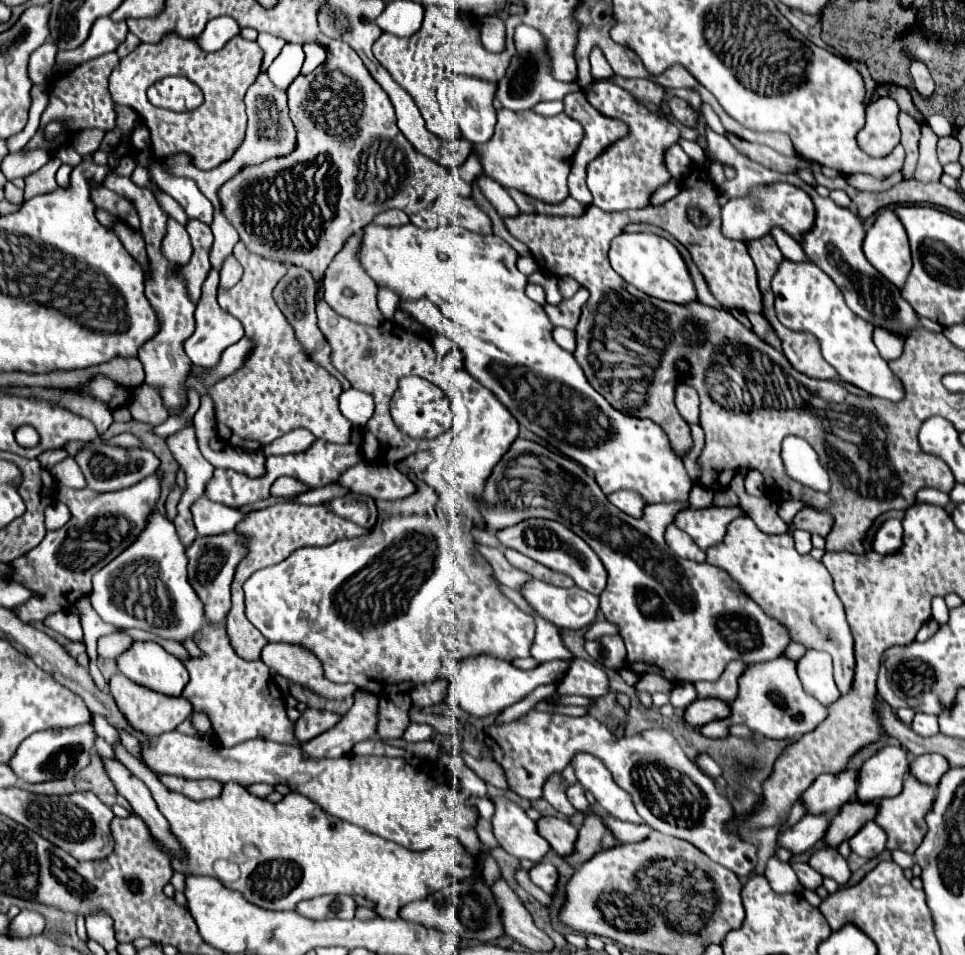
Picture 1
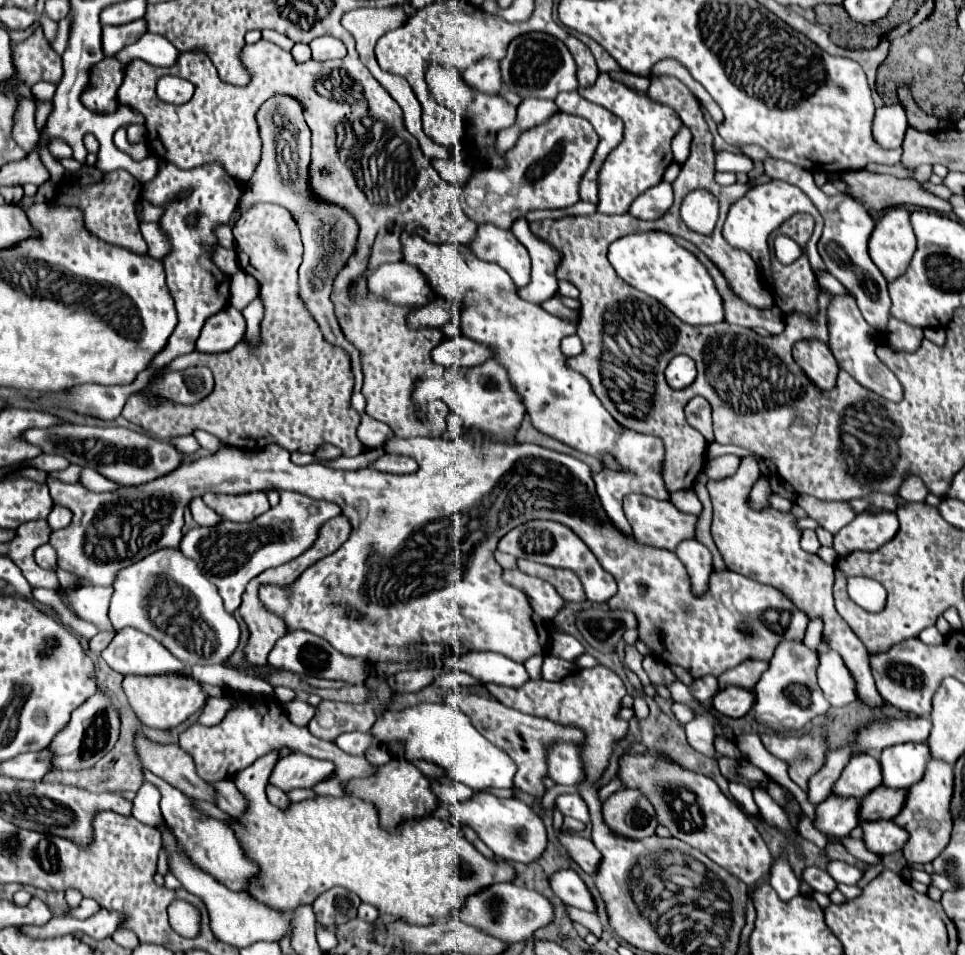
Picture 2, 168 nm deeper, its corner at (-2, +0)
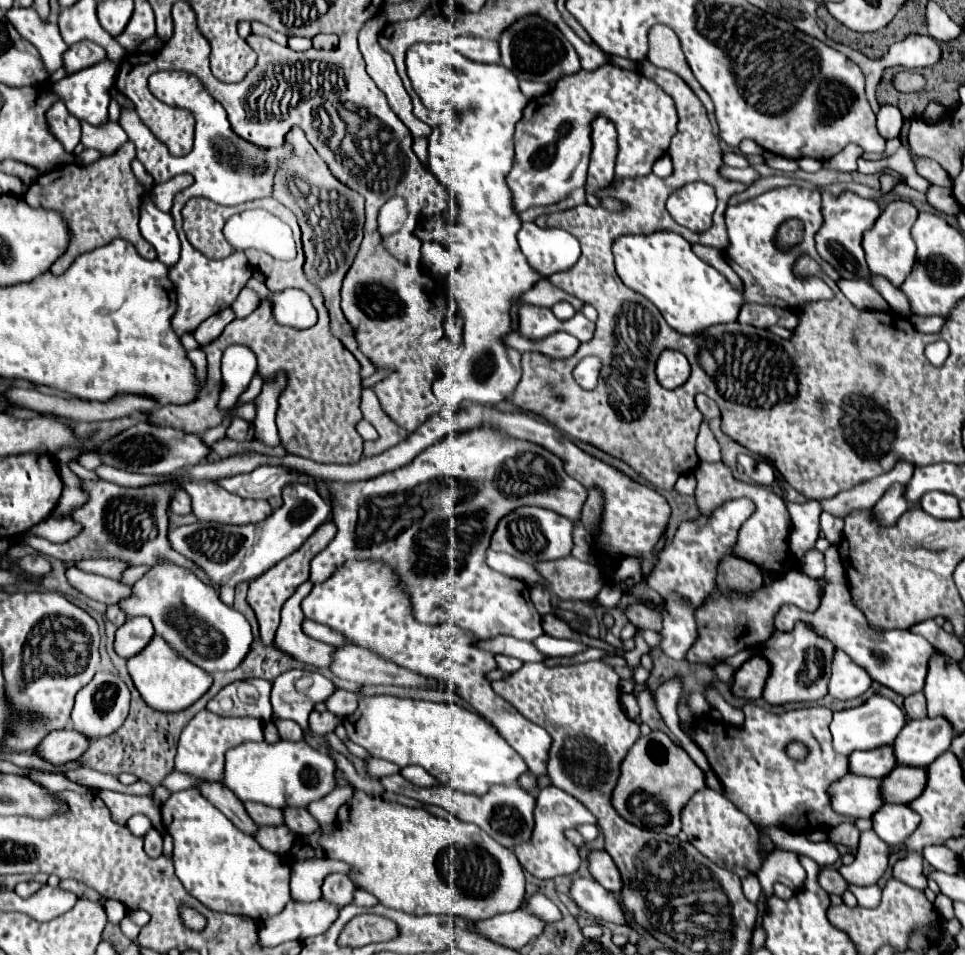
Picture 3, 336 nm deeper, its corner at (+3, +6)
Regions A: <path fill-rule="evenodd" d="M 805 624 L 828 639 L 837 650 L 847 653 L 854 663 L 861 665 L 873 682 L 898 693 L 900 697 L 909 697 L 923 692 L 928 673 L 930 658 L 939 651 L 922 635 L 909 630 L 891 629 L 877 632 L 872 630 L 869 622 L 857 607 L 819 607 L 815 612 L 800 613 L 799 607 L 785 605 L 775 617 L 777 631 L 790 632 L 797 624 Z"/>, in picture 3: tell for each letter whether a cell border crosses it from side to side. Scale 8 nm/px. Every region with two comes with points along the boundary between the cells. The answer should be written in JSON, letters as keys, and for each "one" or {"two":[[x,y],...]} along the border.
{"A":"one"}

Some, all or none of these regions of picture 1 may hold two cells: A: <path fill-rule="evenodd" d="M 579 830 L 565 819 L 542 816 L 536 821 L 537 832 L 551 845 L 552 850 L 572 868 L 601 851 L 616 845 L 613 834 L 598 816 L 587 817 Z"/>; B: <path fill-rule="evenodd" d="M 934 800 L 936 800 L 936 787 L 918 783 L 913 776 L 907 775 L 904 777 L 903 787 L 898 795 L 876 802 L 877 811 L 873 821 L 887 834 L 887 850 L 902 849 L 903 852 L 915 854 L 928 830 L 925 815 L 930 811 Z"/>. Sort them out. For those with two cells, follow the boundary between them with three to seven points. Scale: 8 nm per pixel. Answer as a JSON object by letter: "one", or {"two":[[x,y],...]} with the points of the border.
{"A":{"two":[[578,830],[572,850],[562,857]]},"B":"one"}

